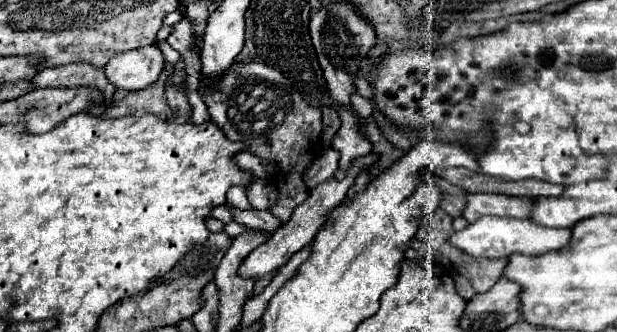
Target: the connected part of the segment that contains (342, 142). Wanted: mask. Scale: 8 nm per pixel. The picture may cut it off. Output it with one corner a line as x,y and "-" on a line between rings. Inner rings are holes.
340,109
338,113
342,119
342,127
338,129
336,137
332,139
332,149
340,153
340,161
338,161
338,171
334,179
344,177
346,171
352,167
354,159
364,157
372,151
370,141
358,133
358,125
356,125
352,109

